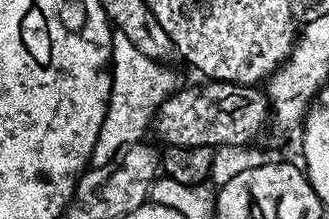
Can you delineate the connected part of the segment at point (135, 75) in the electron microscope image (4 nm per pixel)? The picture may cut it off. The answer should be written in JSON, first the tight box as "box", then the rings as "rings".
{"box":[88,29,180,168],"rings":[[[116,29],[111,32],[110,82],[106,104],[95,137],[91,142],[88,158],[93,168],[106,165],[121,144],[142,141],[147,116],[151,114],[152,107],[160,102],[180,79],[174,72],[158,65],[150,56],[138,49],[133,41],[135,40],[131,34],[125,30]]]}

